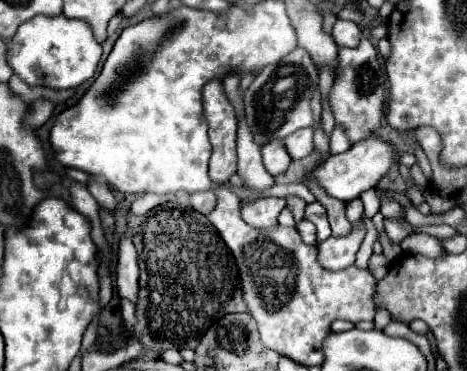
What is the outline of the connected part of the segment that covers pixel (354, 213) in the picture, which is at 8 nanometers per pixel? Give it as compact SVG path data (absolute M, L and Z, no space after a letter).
M357 198L346 204L346 217L352 224L357 224L364 213L362 201Z

